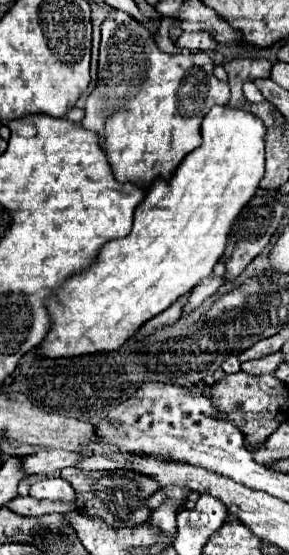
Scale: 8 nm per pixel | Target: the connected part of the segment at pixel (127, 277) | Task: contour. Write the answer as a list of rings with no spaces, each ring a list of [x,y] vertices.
[[[248,100],[242,106],[214,106],[202,120],[202,144],[180,162],[168,180],[154,180],[134,212],[132,232],[126,238],[106,242],[90,270],[72,276],[48,298],[46,306],[52,316],[52,328],[40,346],[42,356],[62,358],[118,350],[146,320],[164,312],[178,296],[190,292],[210,274],[226,250],[234,220],[252,200],[264,176],[266,126],[248,108]]]

